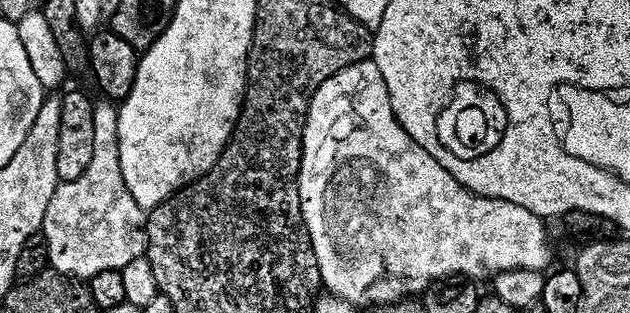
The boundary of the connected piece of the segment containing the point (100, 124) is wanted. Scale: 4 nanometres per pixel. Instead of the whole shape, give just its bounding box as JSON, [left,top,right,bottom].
[41,100,147,280]

